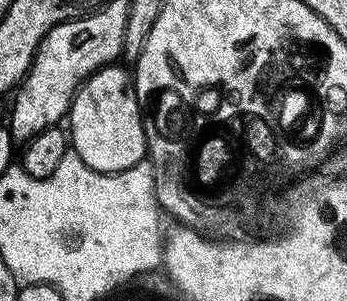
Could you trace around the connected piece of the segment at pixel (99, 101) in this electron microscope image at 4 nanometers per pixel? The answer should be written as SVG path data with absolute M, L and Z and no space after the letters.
M105 66L88 77L77 89L66 117L66 124L70 129L71 151L79 155L82 162L86 162L86 166L90 166L95 172L120 172L124 168L133 168L145 159L144 152L146 156L146 129L136 103L134 76L129 69L127 72L126 69L118 67Z

